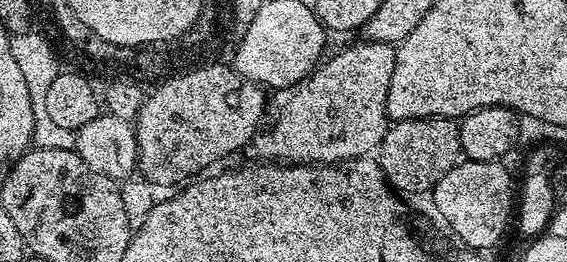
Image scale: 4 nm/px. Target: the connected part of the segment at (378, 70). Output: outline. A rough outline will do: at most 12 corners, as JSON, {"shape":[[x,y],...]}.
{"shape":[[360,39],[245,146],[262,163],[373,154],[396,45]]}

